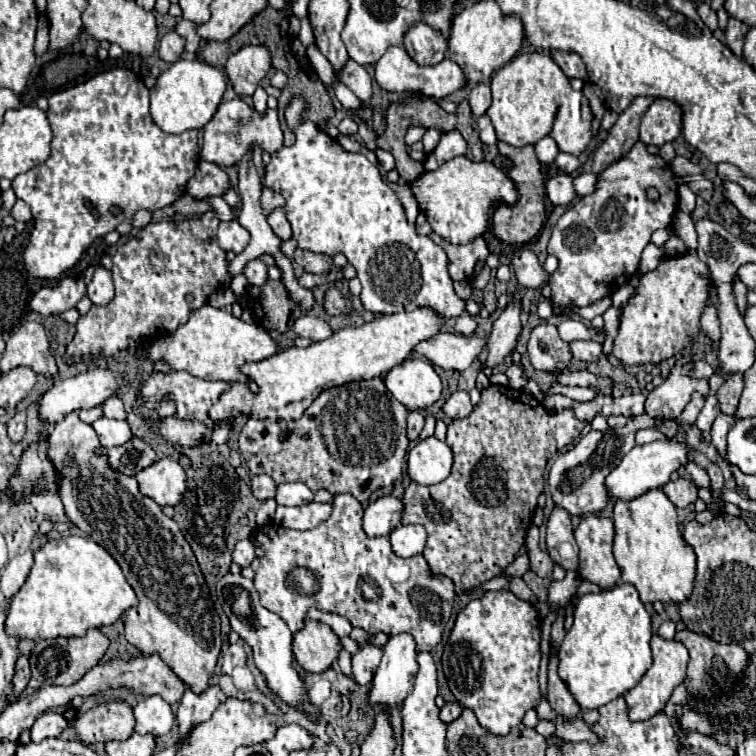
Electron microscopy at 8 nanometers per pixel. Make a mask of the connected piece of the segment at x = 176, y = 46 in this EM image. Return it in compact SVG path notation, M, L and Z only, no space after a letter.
M170 30L168 34L164 34L160 38L158 54L166 62L176 62L184 54L184 38L180 34L176 34L174 30Z

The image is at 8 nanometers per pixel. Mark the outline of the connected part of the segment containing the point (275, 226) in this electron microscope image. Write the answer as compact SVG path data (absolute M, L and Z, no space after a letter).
M276 208L272 214L268 214L268 224L272 226L272 230L276 232L278 238L282 238L282 240L290 240L292 238L290 222L286 220L286 214L284 214L282 208Z

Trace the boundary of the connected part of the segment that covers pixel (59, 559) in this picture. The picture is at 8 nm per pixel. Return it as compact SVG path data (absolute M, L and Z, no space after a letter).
M66 536L44 542L34 552L34 564L24 586L10 598L8 616L4 622L6 634L14 638L58 638L58 636L84 636L90 628L114 624L124 610L136 604L136 594L126 582L118 562L88 536Z

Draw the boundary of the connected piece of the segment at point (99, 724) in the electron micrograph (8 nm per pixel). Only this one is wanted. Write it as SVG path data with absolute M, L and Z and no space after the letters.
M114 700L100 704L76 718L74 728L84 744L126 740L134 732L134 714L130 704Z

